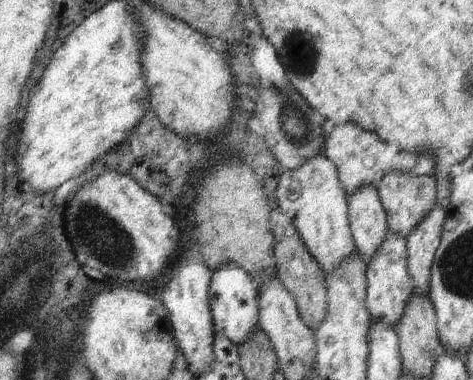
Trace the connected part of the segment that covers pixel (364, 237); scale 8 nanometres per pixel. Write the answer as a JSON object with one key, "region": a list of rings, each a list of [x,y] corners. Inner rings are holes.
{"region":[[[366,185],[349,196],[350,228],[354,244],[364,261],[370,264],[382,247],[389,229],[388,213],[382,204],[378,186]]]}

